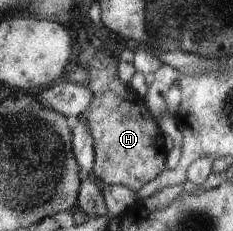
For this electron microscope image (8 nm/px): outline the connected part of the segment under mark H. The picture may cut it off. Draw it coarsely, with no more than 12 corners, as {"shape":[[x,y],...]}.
{"shape":[[74,43],[93,95],[91,171],[132,191],[165,167],[164,134],[117,58]]}

